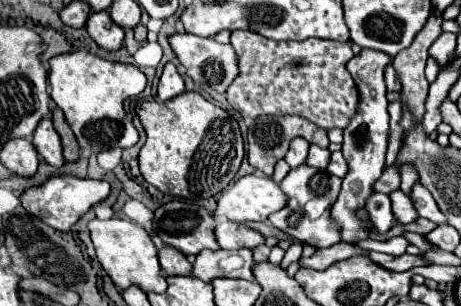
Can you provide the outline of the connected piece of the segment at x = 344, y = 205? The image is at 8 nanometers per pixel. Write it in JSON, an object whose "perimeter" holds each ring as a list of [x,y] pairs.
{"perimeter":[[[361,50],[361,54],[353,56],[347,62],[347,70],[359,88],[359,106],[357,114],[351,118],[349,126],[343,130],[343,156],[349,162],[349,172],[343,178],[343,188],[333,204],[333,220],[341,224],[341,238],[343,242],[355,244],[359,240],[369,238],[369,230],[363,228],[363,222],[357,218],[357,208],[365,206],[365,200],[373,194],[371,186],[381,176],[385,166],[385,152],[387,152],[387,138],[389,138],[389,112],[387,112],[387,90],[383,80],[383,70],[391,62],[387,54],[379,50]]]}

